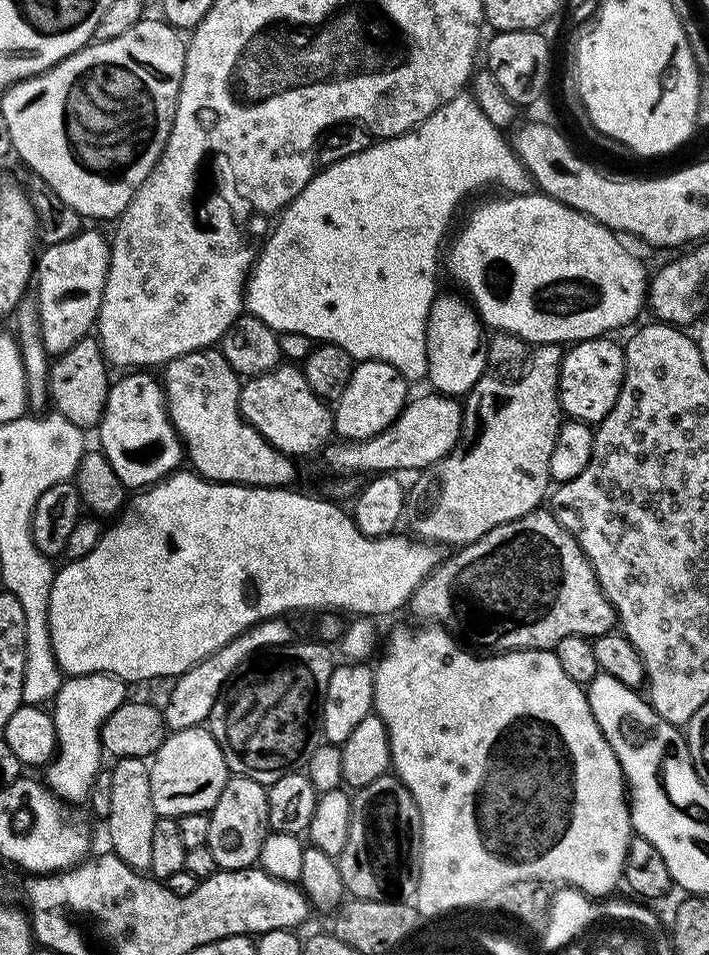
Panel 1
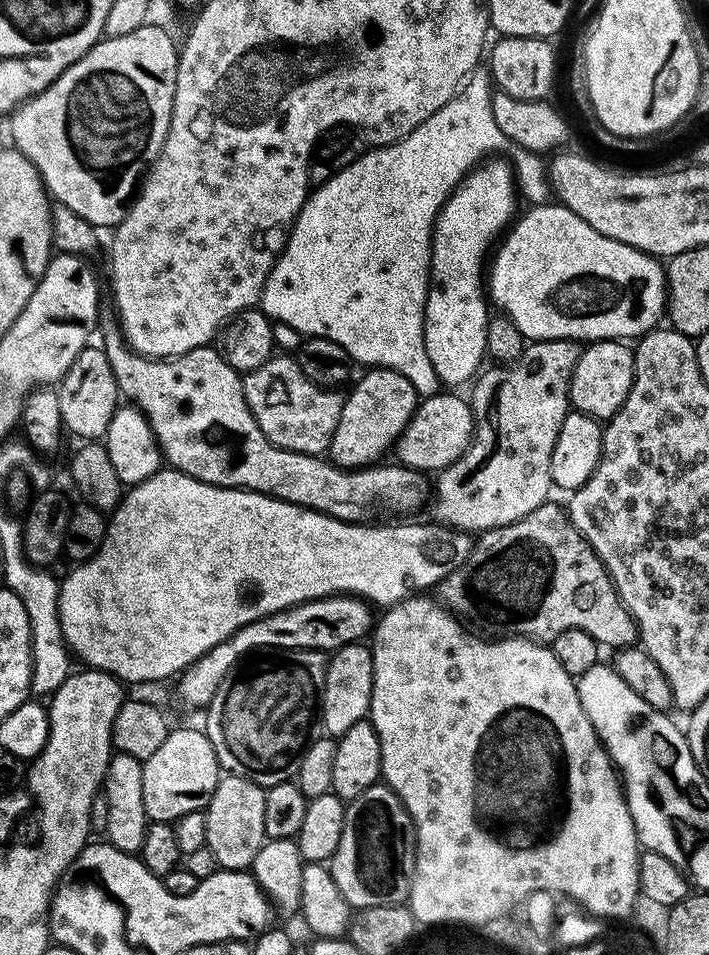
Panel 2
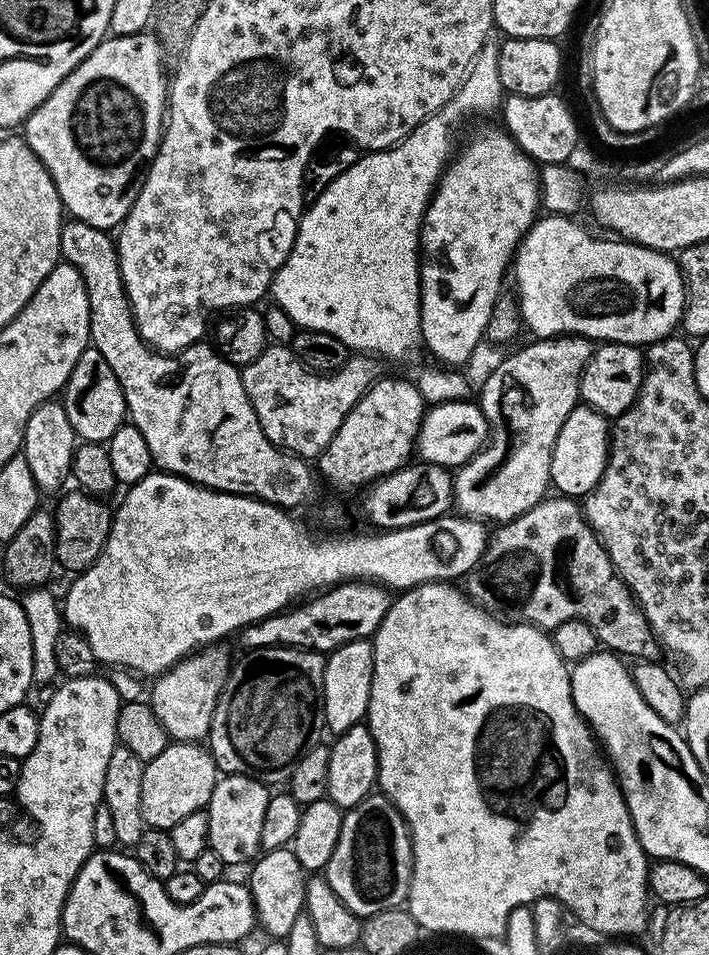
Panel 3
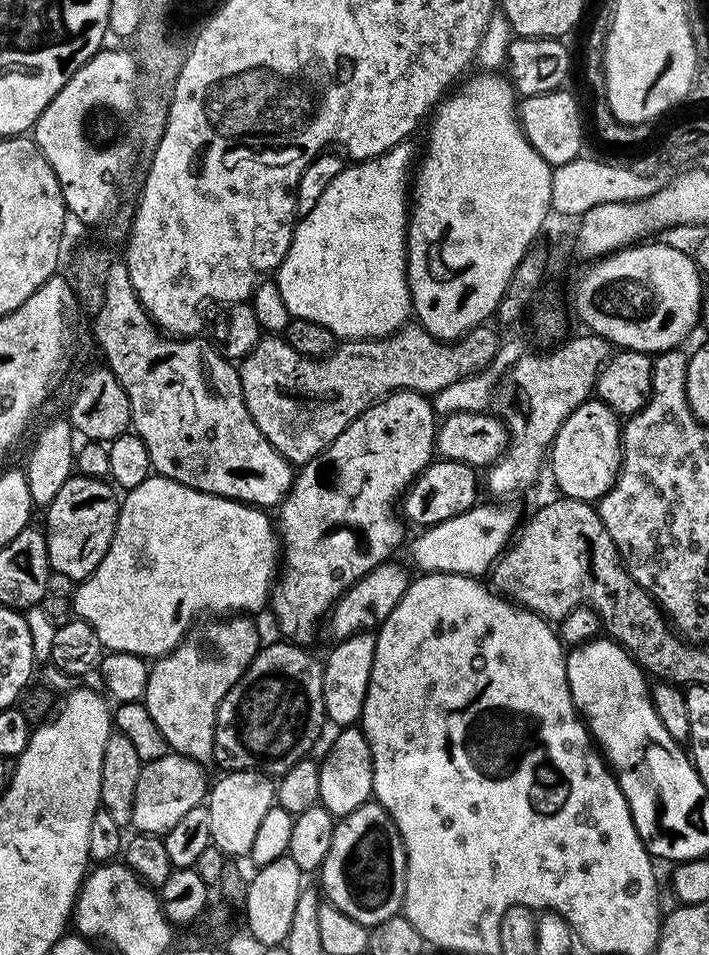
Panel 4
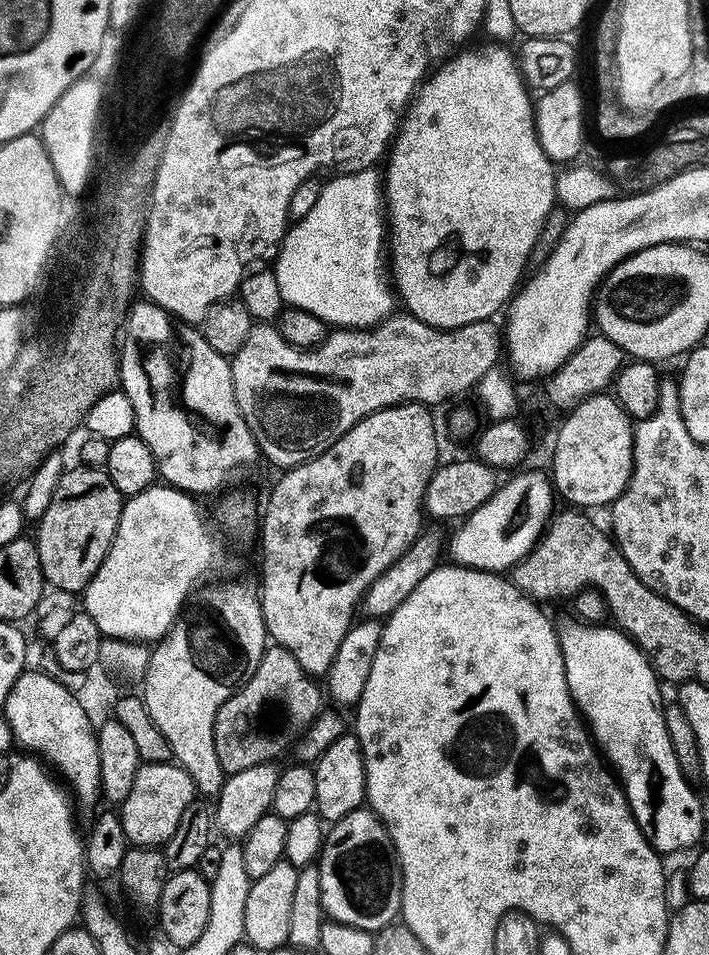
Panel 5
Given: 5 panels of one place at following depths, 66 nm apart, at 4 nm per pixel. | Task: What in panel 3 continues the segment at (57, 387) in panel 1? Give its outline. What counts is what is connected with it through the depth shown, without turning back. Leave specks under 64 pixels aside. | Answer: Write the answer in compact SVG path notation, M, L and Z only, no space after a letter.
M89 347L78 358L67 384L62 389L62 403L70 426L81 441L104 444L126 423L128 407L122 386L110 370L110 362L96 348Z

